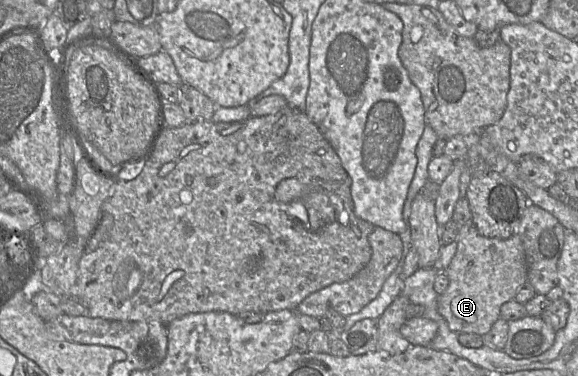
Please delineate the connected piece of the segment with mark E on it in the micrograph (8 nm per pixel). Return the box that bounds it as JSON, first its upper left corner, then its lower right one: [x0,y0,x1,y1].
[437,221,528,336]

